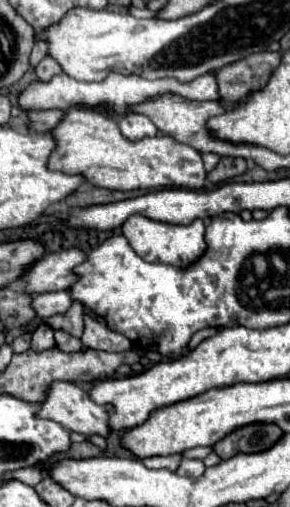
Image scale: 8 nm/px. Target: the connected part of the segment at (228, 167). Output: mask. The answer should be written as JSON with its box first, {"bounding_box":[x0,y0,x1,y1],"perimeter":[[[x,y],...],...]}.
{"bounding_box":[207,157,245,183],"perimeter":[[[221,157],[219,165],[207,173],[207,179],[211,183],[223,183],[231,177],[243,175],[245,173],[245,159],[241,157]]]}

